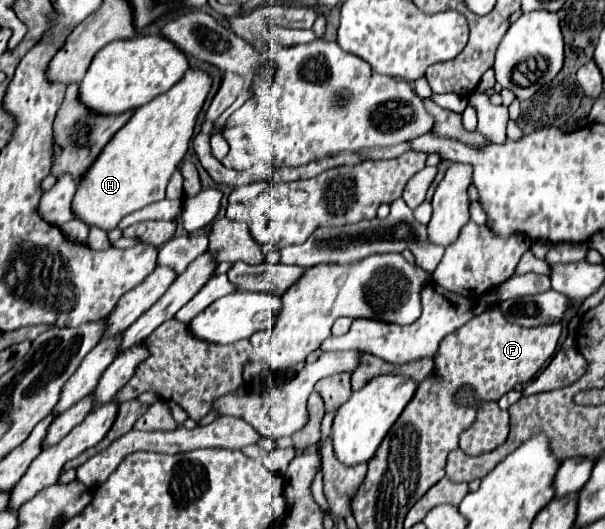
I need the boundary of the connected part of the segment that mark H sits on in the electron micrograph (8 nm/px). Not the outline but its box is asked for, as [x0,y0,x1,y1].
[71,69,211,231]

